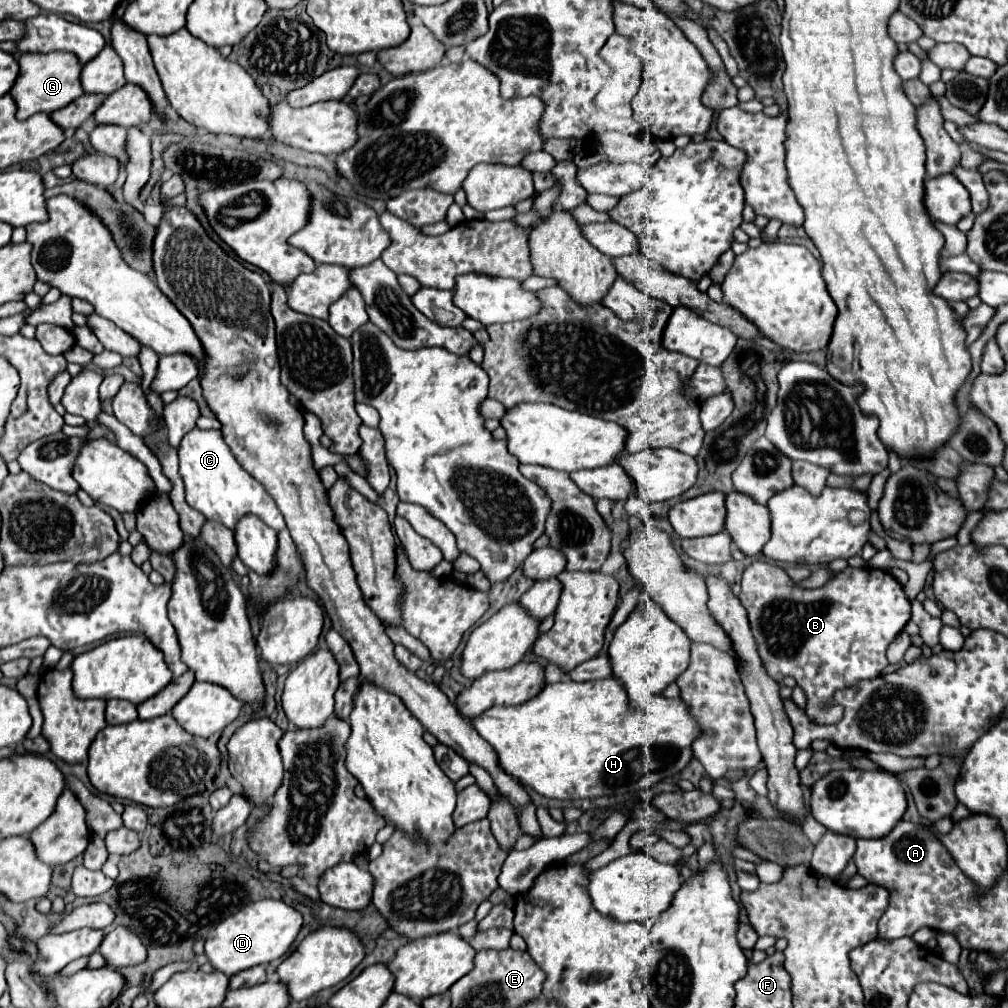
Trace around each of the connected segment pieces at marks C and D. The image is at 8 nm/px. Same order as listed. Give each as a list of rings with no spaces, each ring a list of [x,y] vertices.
[[[192,429],[190,433],[186,433],[180,443],[178,457],[180,477],[186,489],[186,503],[192,509],[200,511],[206,519],[222,523],[228,529],[236,529],[236,523],[242,517],[256,515],[274,531],[282,531],[286,527],[282,515],[278,513],[274,501],[264,491],[264,487],[234,459],[230,447],[224,443],[224,435],[220,429]]]
[[[264,899],[240,909],[238,913],[218,923],[206,937],[206,957],[216,971],[232,977],[244,969],[270,963],[286,955],[300,927],[302,927],[302,915],[296,909],[292,909],[284,901]]]

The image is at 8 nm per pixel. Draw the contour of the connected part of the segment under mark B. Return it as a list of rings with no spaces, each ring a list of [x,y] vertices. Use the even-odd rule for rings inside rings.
[[[754,561],[744,569],[738,597],[748,611],[766,673],[774,681],[792,675],[806,691],[808,717],[822,725],[842,719],[842,705],[832,699],[838,689],[860,679],[874,679],[884,671],[886,649],[910,619],[910,601],[902,585],[890,571],[874,567],[846,567],[824,587],[804,589],[778,565]],[[866,635],[872,647],[866,647]],[[810,669],[816,669],[814,677]]]

